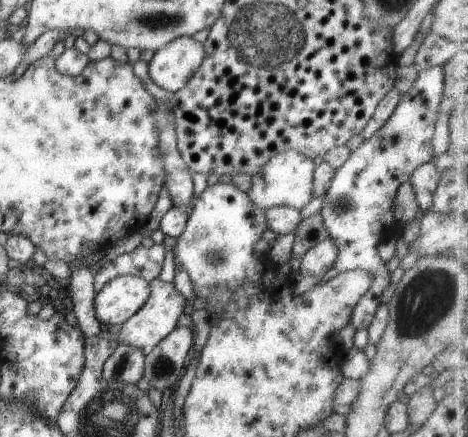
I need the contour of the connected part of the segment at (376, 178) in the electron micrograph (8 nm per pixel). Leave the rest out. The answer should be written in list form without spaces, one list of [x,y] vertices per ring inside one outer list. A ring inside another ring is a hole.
[[[443,66],[419,71],[412,88],[402,93],[392,116],[332,174],[330,186],[324,192],[324,206],[319,211],[328,238],[338,244],[338,258],[332,268],[322,275],[318,284],[332,280],[343,271],[362,270],[374,276],[372,290],[365,292],[351,314],[350,325],[356,330],[368,329],[380,306],[382,292],[390,284],[390,272],[379,255],[378,246],[391,235],[394,216],[394,197],[398,188],[410,179],[412,172],[430,160],[435,160],[432,136],[444,88]]]

